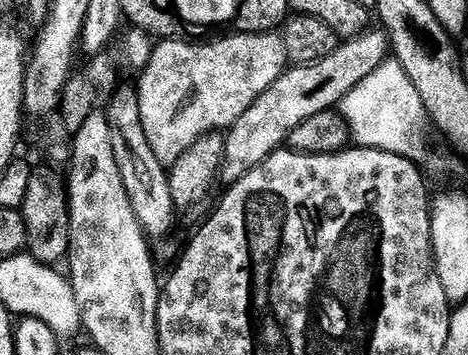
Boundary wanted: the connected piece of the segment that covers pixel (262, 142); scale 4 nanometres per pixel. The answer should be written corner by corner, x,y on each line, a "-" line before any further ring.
367,29
352,39
339,42
338,48
328,57
324,57
324,61
316,61
307,67
294,65
283,71
282,76
246,110
244,117
240,117
234,126
229,128
225,136
225,178
228,177
230,181
244,178
253,167
258,167
273,151
279,150
289,140
296,125
308,121
308,117
316,117
337,108
342,99
348,97
348,93
352,93
352,89
360,85
364,77
368,77
368,73
376,73
376,69
380,69
382,62
391,54
392,48
381,34
373,35
372,32
373,30

